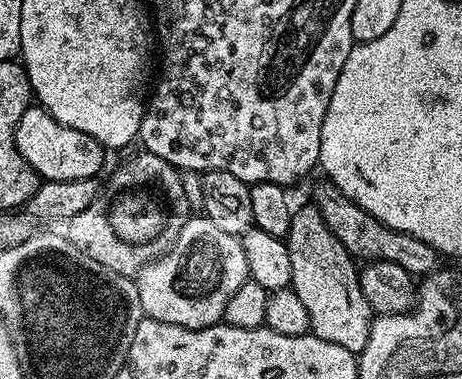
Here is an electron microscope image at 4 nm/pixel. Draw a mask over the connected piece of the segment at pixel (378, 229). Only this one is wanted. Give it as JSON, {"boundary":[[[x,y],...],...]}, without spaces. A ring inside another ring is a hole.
{"boundary":[[[322,181],[322,184],[314,191],[314,199],[313,202],[324,217],[328,229],[336,233],[336,241],[340,241],[340,245],[344,245],[344,249],[348,249],[348,253],[354,256],[355,260],[371,263],[392,261],[400,265],[400,269],[404,269],[409,275],[415,277],[425,277],[439,270],[439,252],[416,237],[402,235],[398,231],[390,230],[387,224],[376,221],[374,215],[360,209],[357,199],[344,197],[344,193],[337,191],[333,183]]]}

